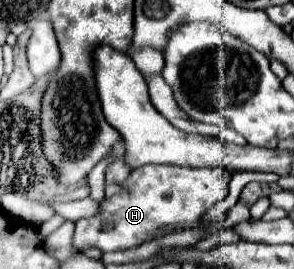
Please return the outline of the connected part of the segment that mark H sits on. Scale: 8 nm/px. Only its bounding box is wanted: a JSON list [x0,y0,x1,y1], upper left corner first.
[73,166,231,252]

